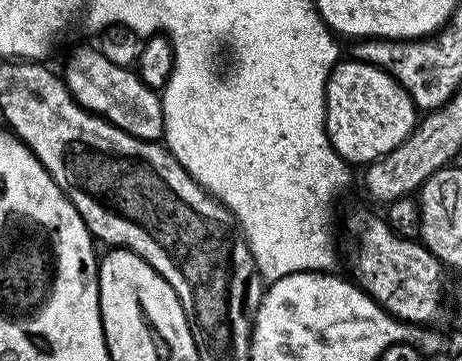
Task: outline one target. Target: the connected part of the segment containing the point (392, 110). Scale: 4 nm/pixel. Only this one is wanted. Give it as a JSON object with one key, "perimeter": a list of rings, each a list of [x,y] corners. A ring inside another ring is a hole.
{"perimeter":[[[341,60],[328,73],[324,109],[328,139],[349,164],[378,161],[410,137],[418,123],[418,111],[408,93],[386,71],[355,60]]]}

